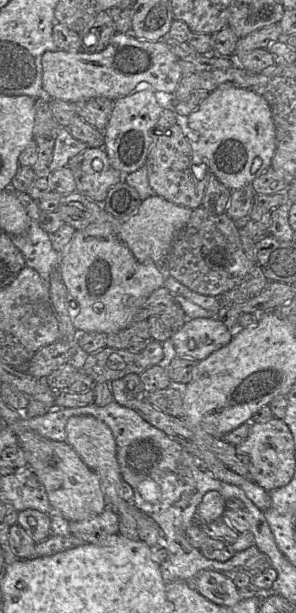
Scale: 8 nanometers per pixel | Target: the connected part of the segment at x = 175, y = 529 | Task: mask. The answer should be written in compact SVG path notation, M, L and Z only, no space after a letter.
M116 401L99 407L94 403L83 407L54 408L42 416L25 418L23 426L53 441L66 441L66 423L70 417L91 415L111 430L116 442L116 455L122 479L128 483L134 493L134 505L151 517L161 528L167 558L160 570L166 585L177 580L191 581L202 570L227 571L233 567L242 567L244 563L259 550L256 545L235 552L227 561L206 558L195 548L186 536L186 529L195 523L195 514L203 496L208 491L218 491L224 499L236 497L248 510L251 500L236 485L216 479L213 474L199 466L199 459L185 451L181 444L170 438L166 433L145 421L132 408L124 407Z

